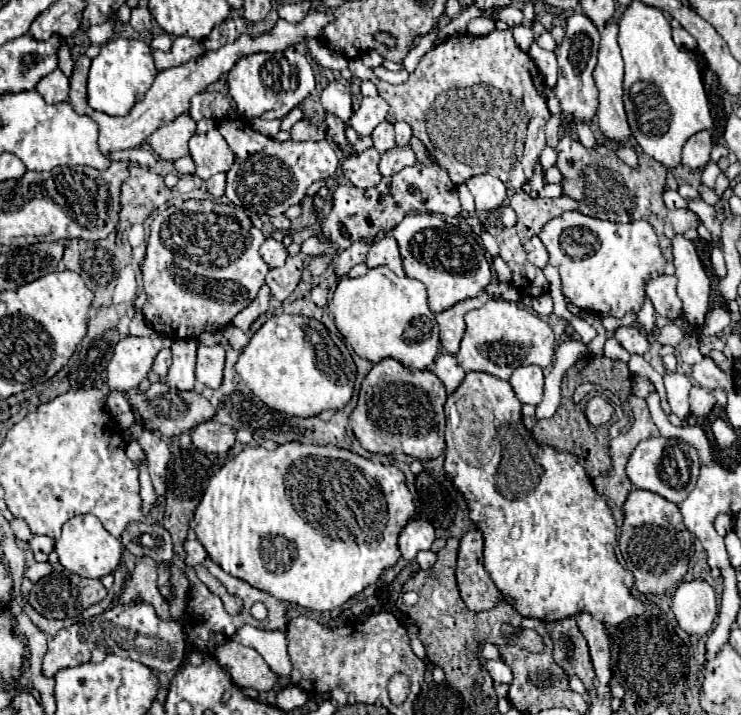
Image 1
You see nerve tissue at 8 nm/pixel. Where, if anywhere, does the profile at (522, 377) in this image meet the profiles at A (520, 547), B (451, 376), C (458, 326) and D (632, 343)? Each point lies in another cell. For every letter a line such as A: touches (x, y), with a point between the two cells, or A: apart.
A: touches (514, 393)
B: apart
C: apart
D: apart

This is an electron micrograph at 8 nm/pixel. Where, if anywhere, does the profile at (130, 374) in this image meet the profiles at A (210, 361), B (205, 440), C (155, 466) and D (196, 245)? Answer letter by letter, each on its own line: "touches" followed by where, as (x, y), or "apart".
A: apart
B: apart
C: apart
D: touches (163, 334)

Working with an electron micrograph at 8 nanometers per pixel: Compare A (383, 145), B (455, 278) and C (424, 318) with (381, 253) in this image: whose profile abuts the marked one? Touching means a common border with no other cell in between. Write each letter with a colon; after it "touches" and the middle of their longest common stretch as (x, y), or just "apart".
A: apart
B: touches (400, 254)
C: touches (388, 268)

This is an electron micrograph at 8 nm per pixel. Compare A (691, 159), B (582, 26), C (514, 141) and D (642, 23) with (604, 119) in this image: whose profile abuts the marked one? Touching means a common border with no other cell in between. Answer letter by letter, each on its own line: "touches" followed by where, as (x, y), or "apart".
A: apart
B: touches (593, 72)
C: apart
D: touches (623, 81)

